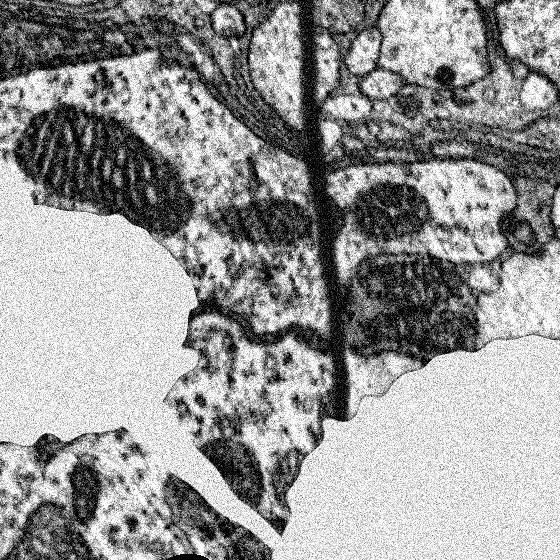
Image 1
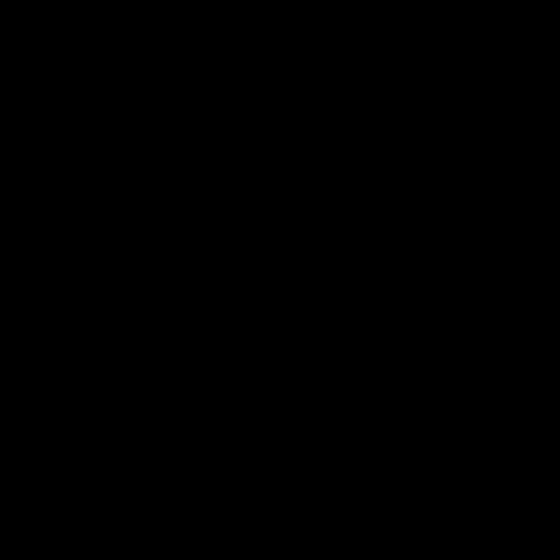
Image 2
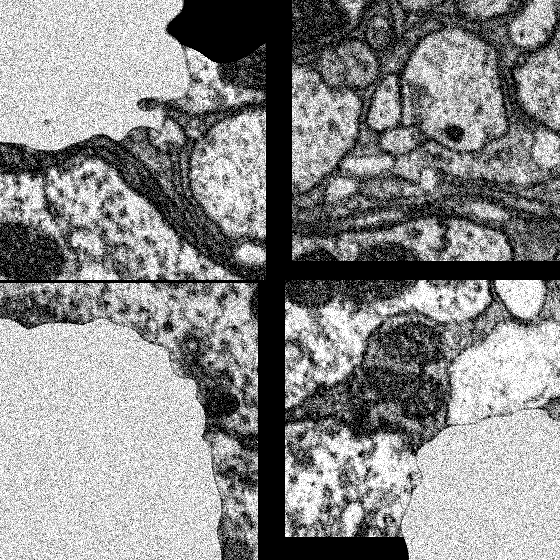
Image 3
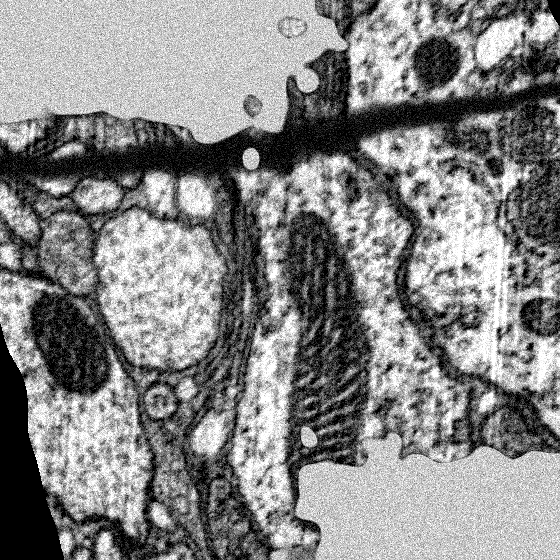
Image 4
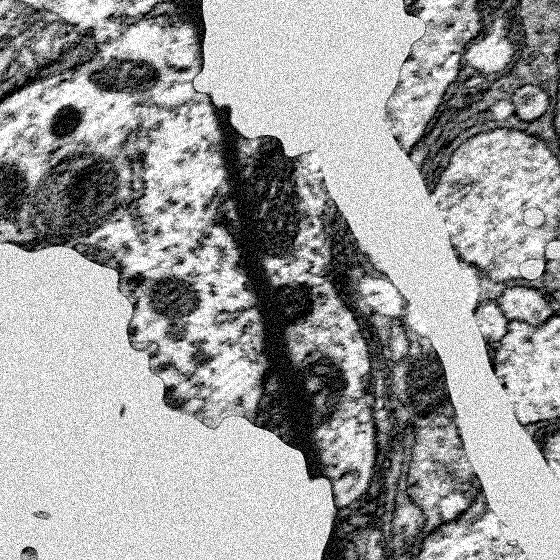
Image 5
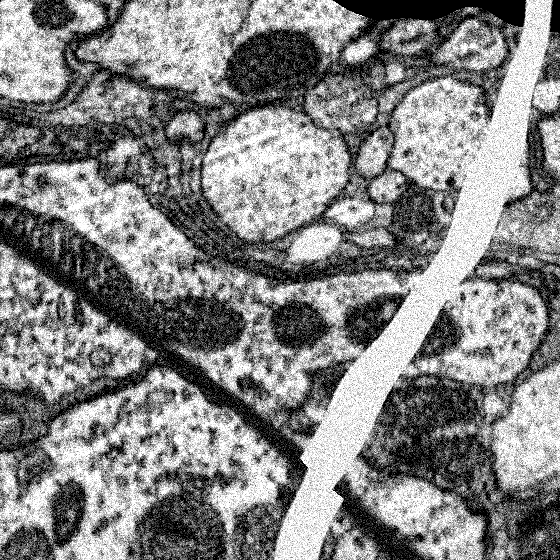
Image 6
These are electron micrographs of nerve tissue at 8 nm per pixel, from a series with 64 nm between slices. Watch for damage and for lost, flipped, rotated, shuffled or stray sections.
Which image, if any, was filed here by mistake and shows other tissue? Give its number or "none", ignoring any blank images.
none

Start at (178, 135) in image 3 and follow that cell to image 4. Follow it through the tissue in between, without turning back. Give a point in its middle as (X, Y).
(160, 402)

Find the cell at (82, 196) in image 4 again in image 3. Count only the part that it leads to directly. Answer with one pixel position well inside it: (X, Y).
(384, 114)

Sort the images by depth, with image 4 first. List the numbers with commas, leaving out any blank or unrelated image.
4, 5, 6, 1, 3

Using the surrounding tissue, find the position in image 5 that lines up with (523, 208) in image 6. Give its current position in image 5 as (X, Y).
(453, 452)

